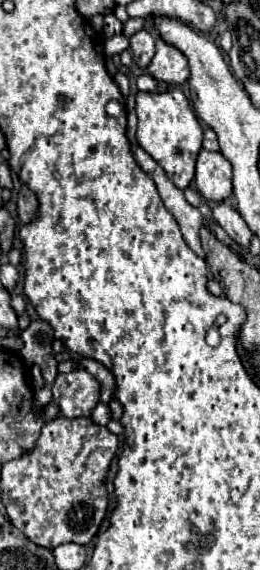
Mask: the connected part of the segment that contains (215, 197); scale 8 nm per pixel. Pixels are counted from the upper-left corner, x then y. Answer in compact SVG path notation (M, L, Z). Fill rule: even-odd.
M201 150L197 158L197 170L193 184L205 200L223 202L231 196L233 190L233 170L227 158L221 152Z

